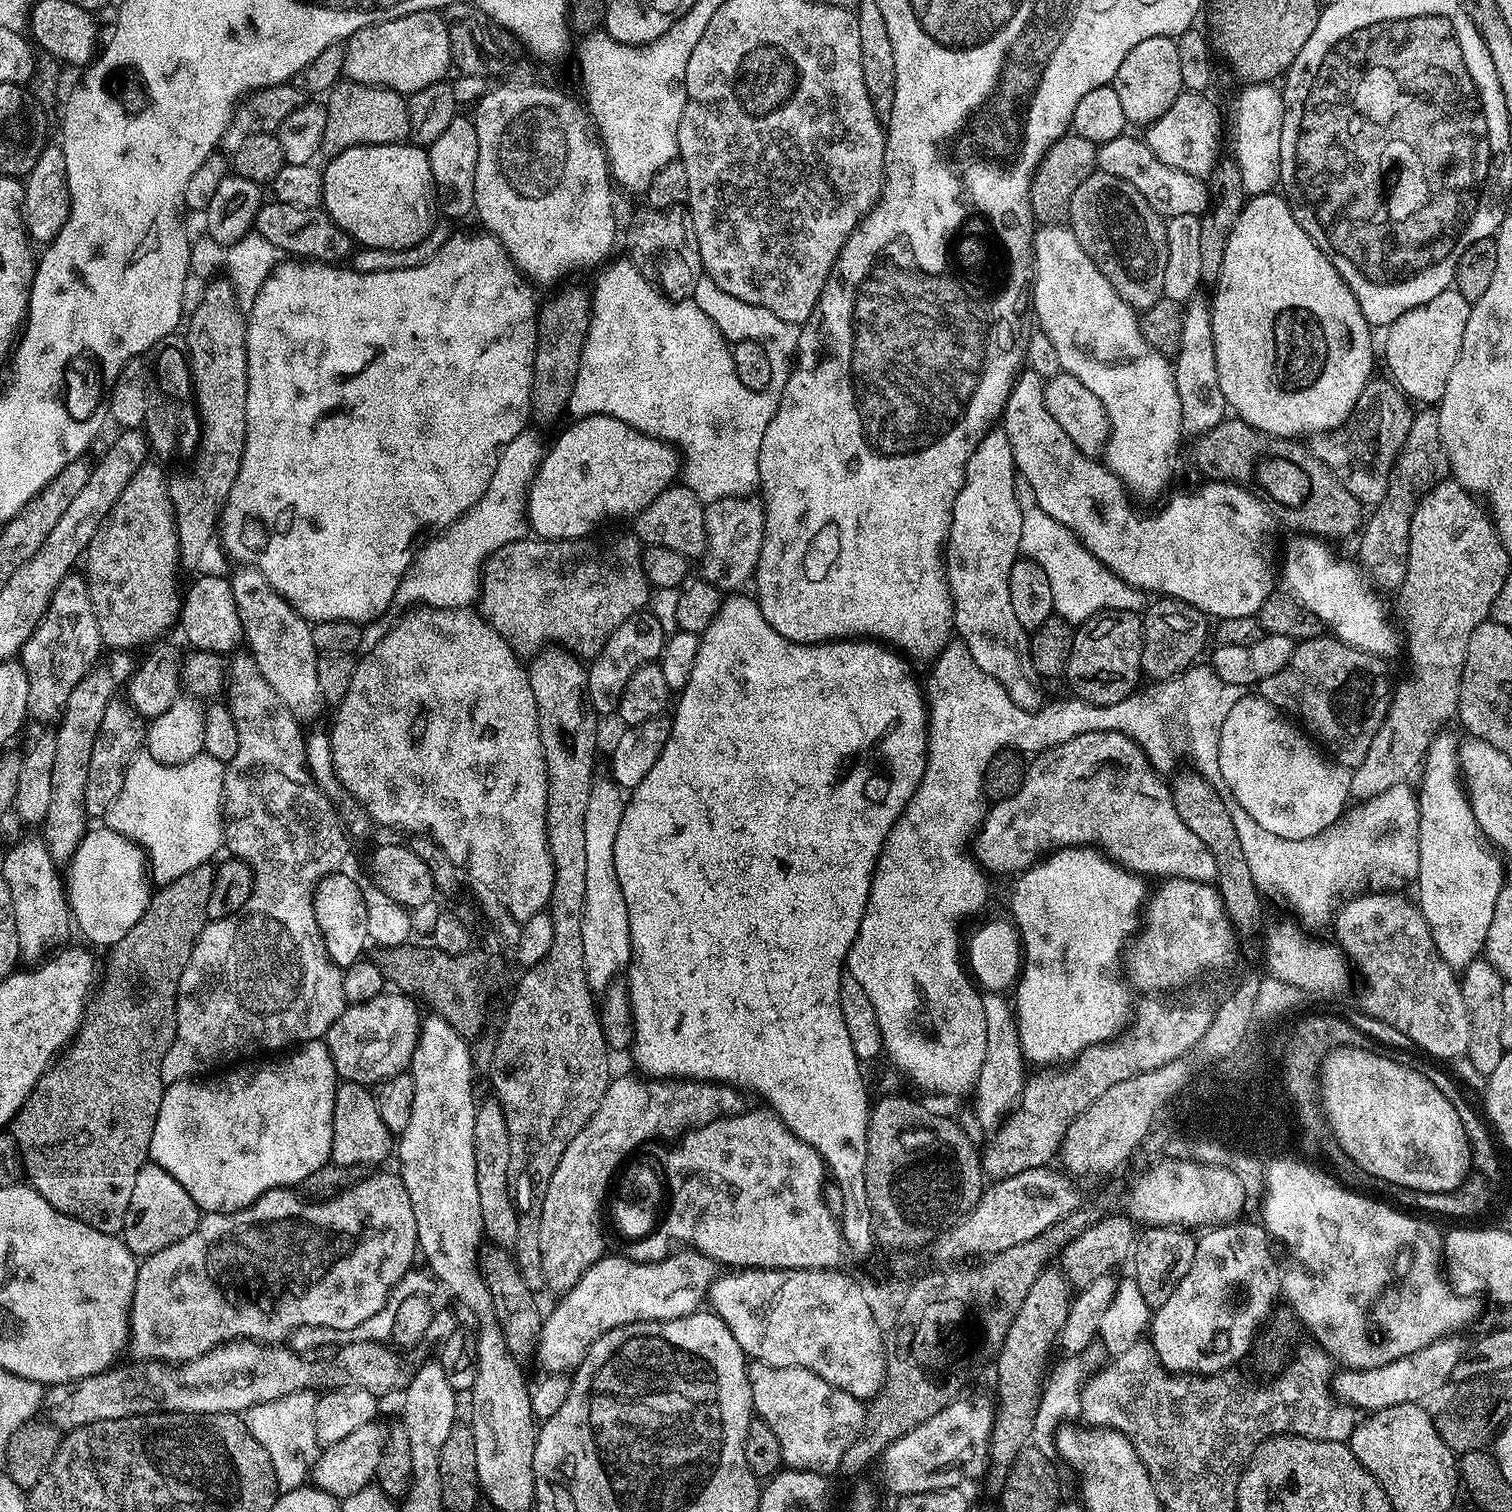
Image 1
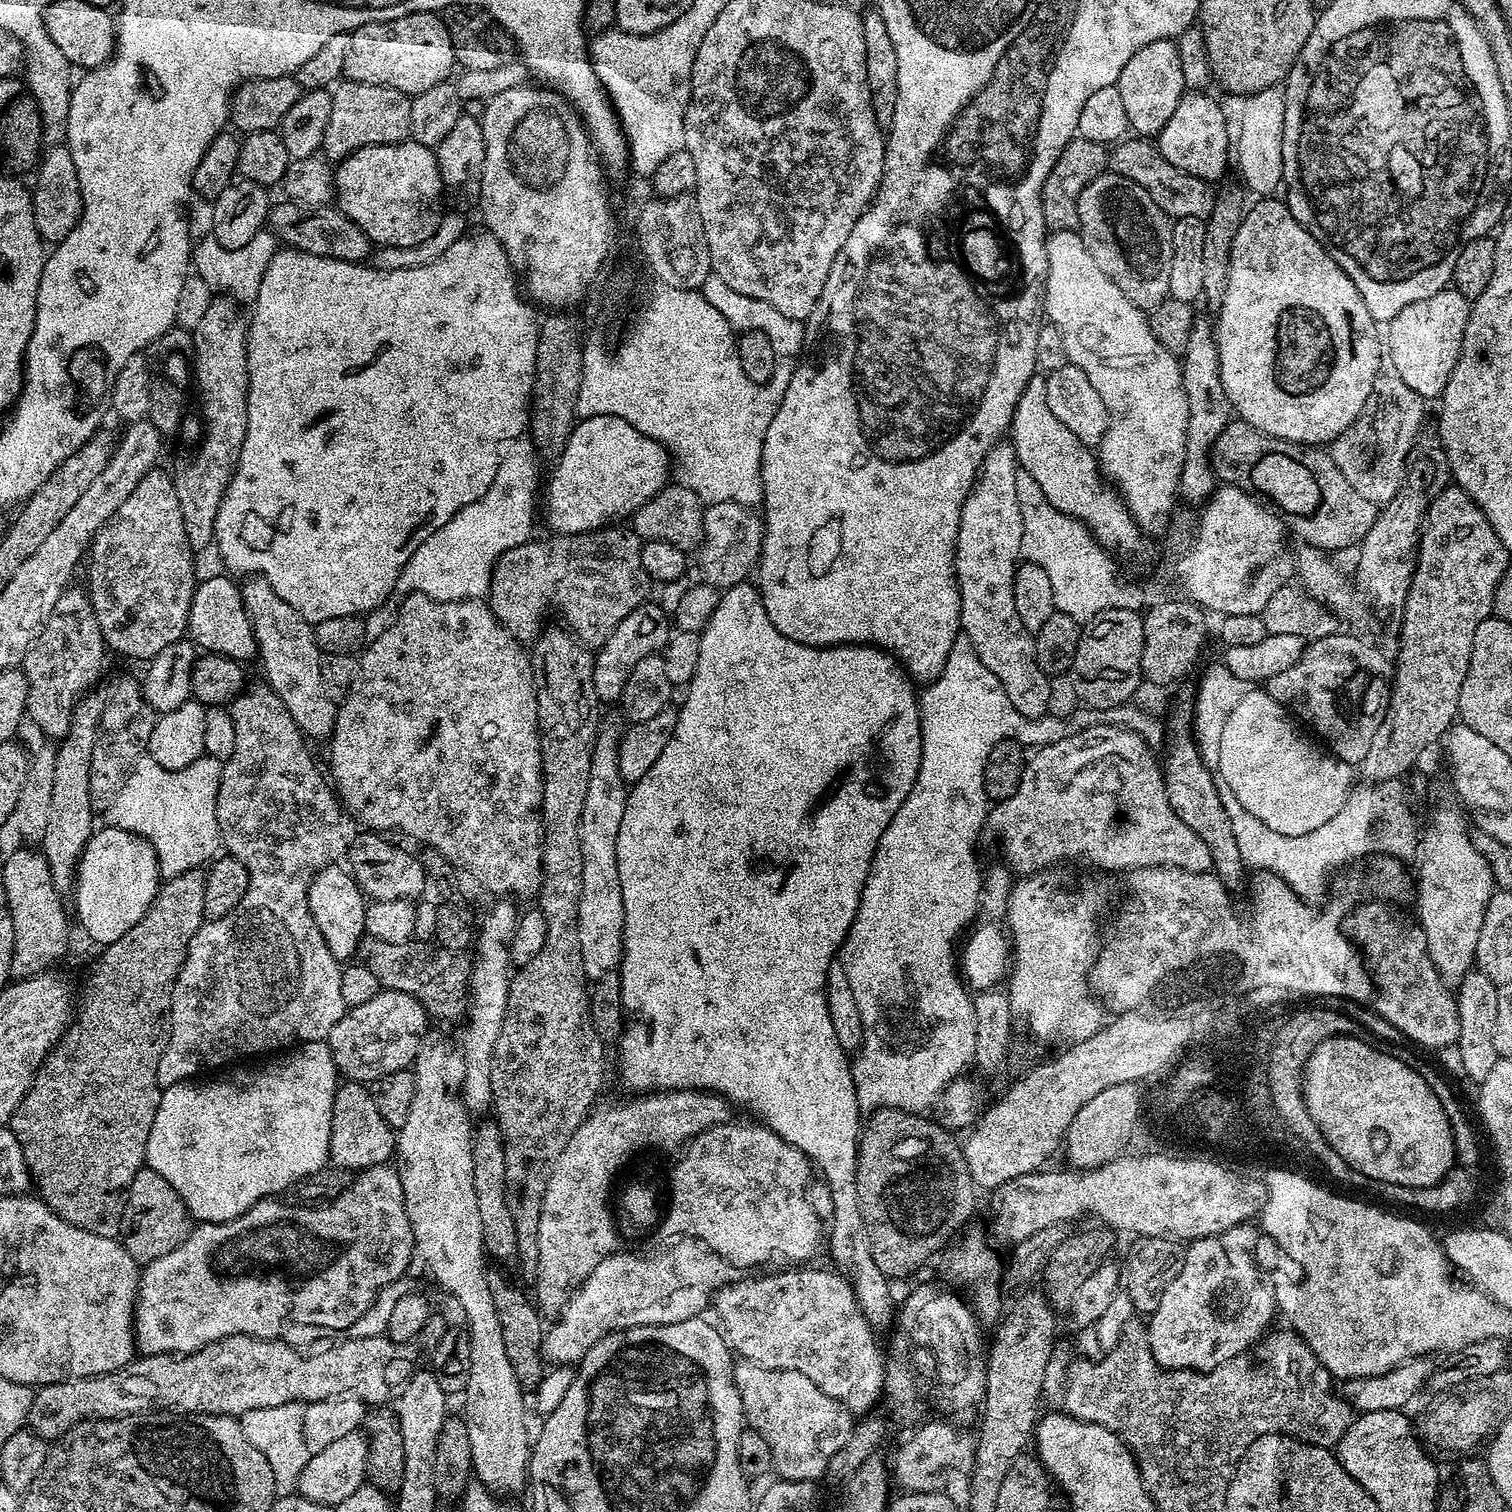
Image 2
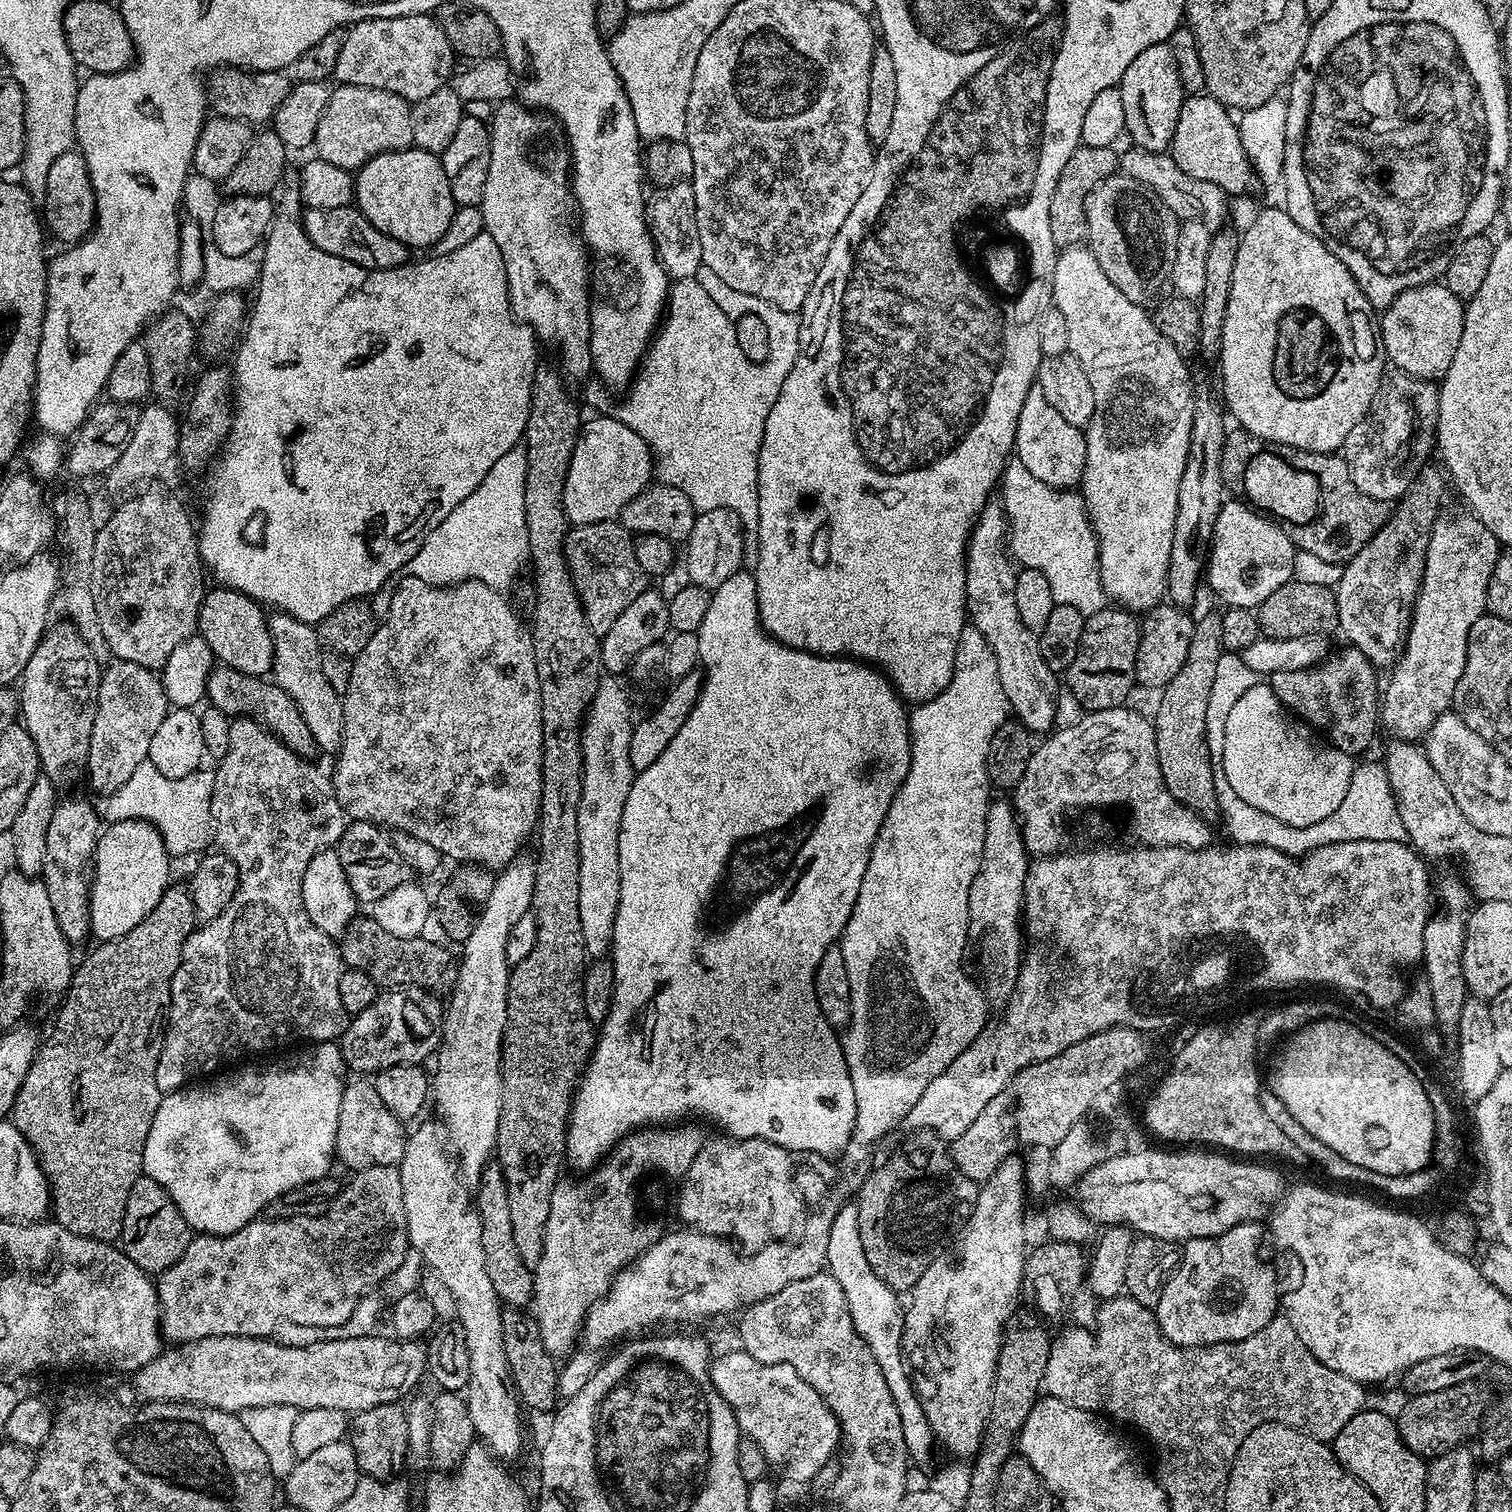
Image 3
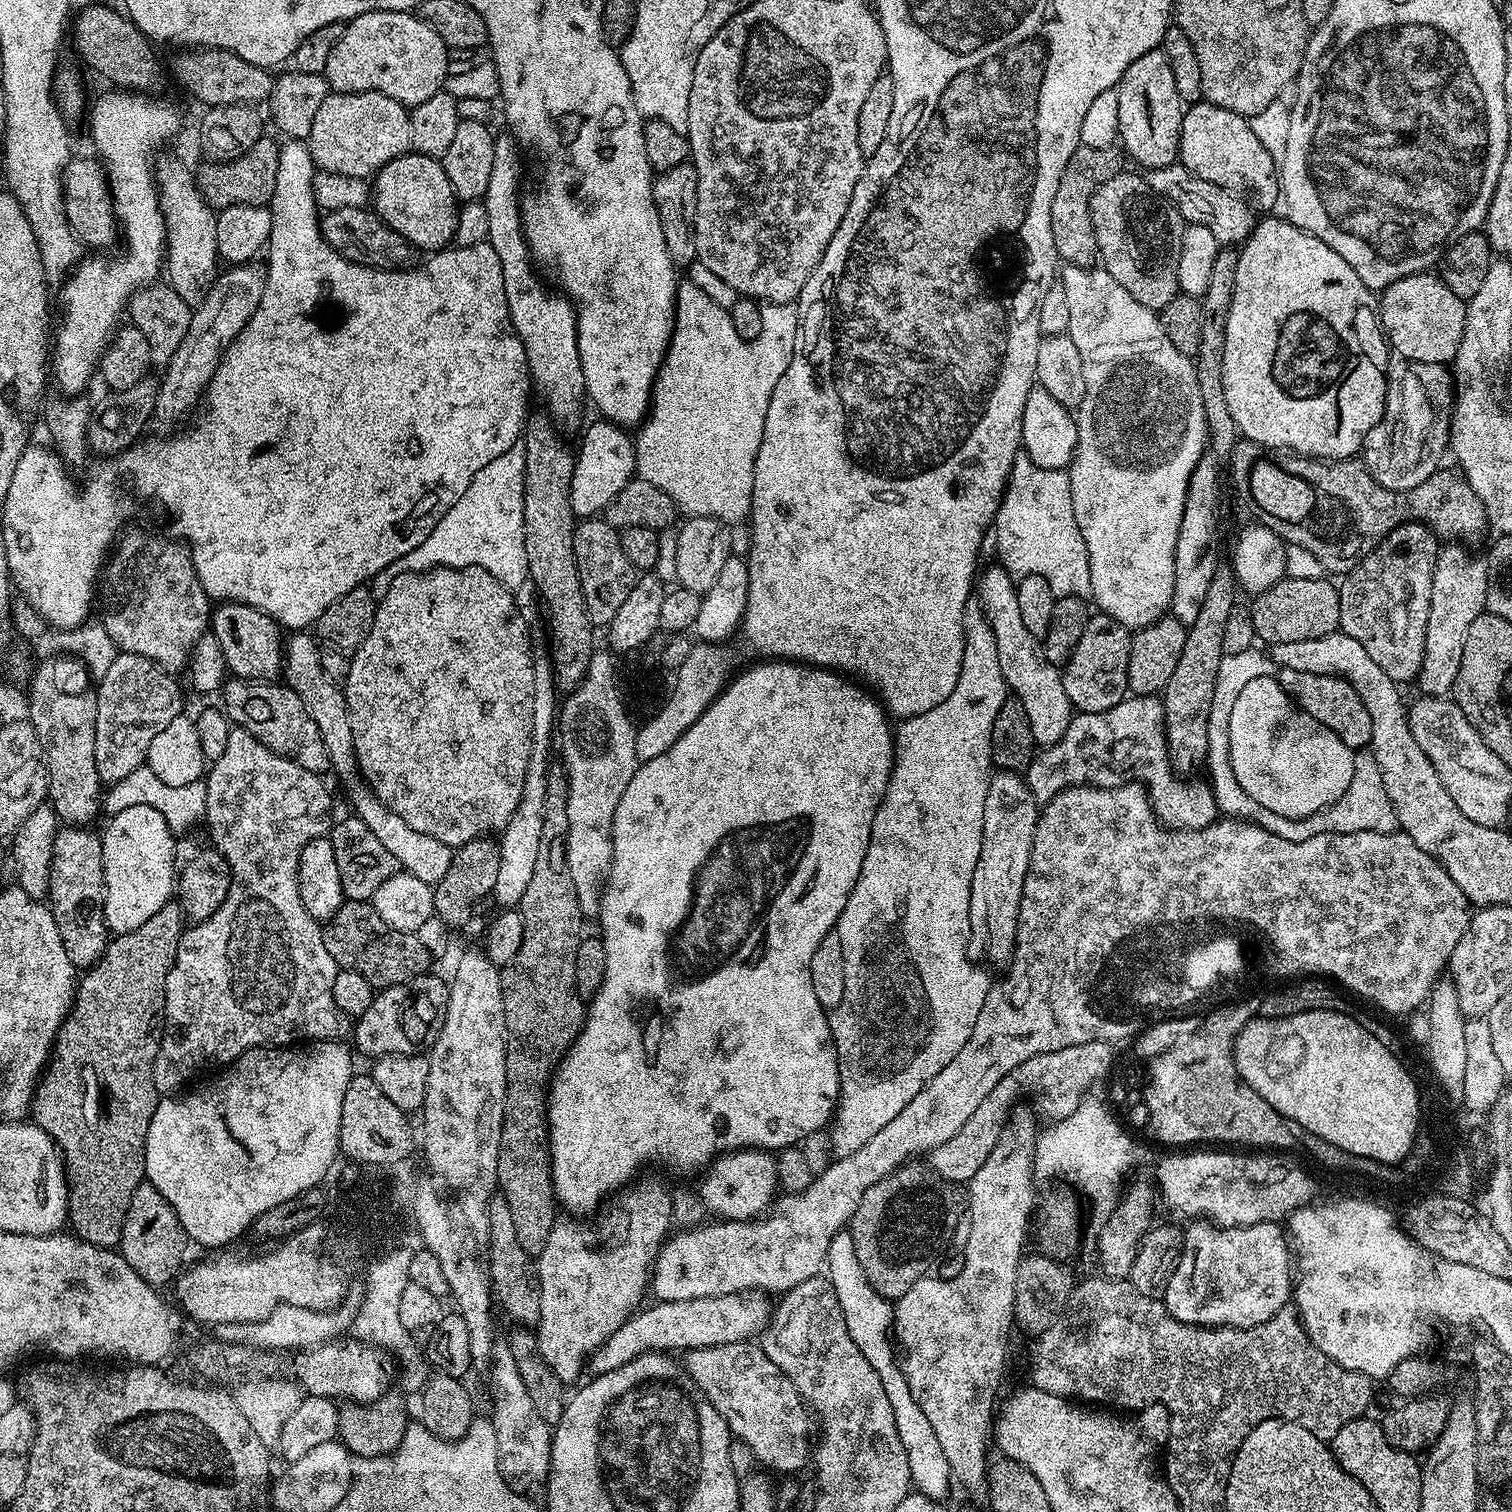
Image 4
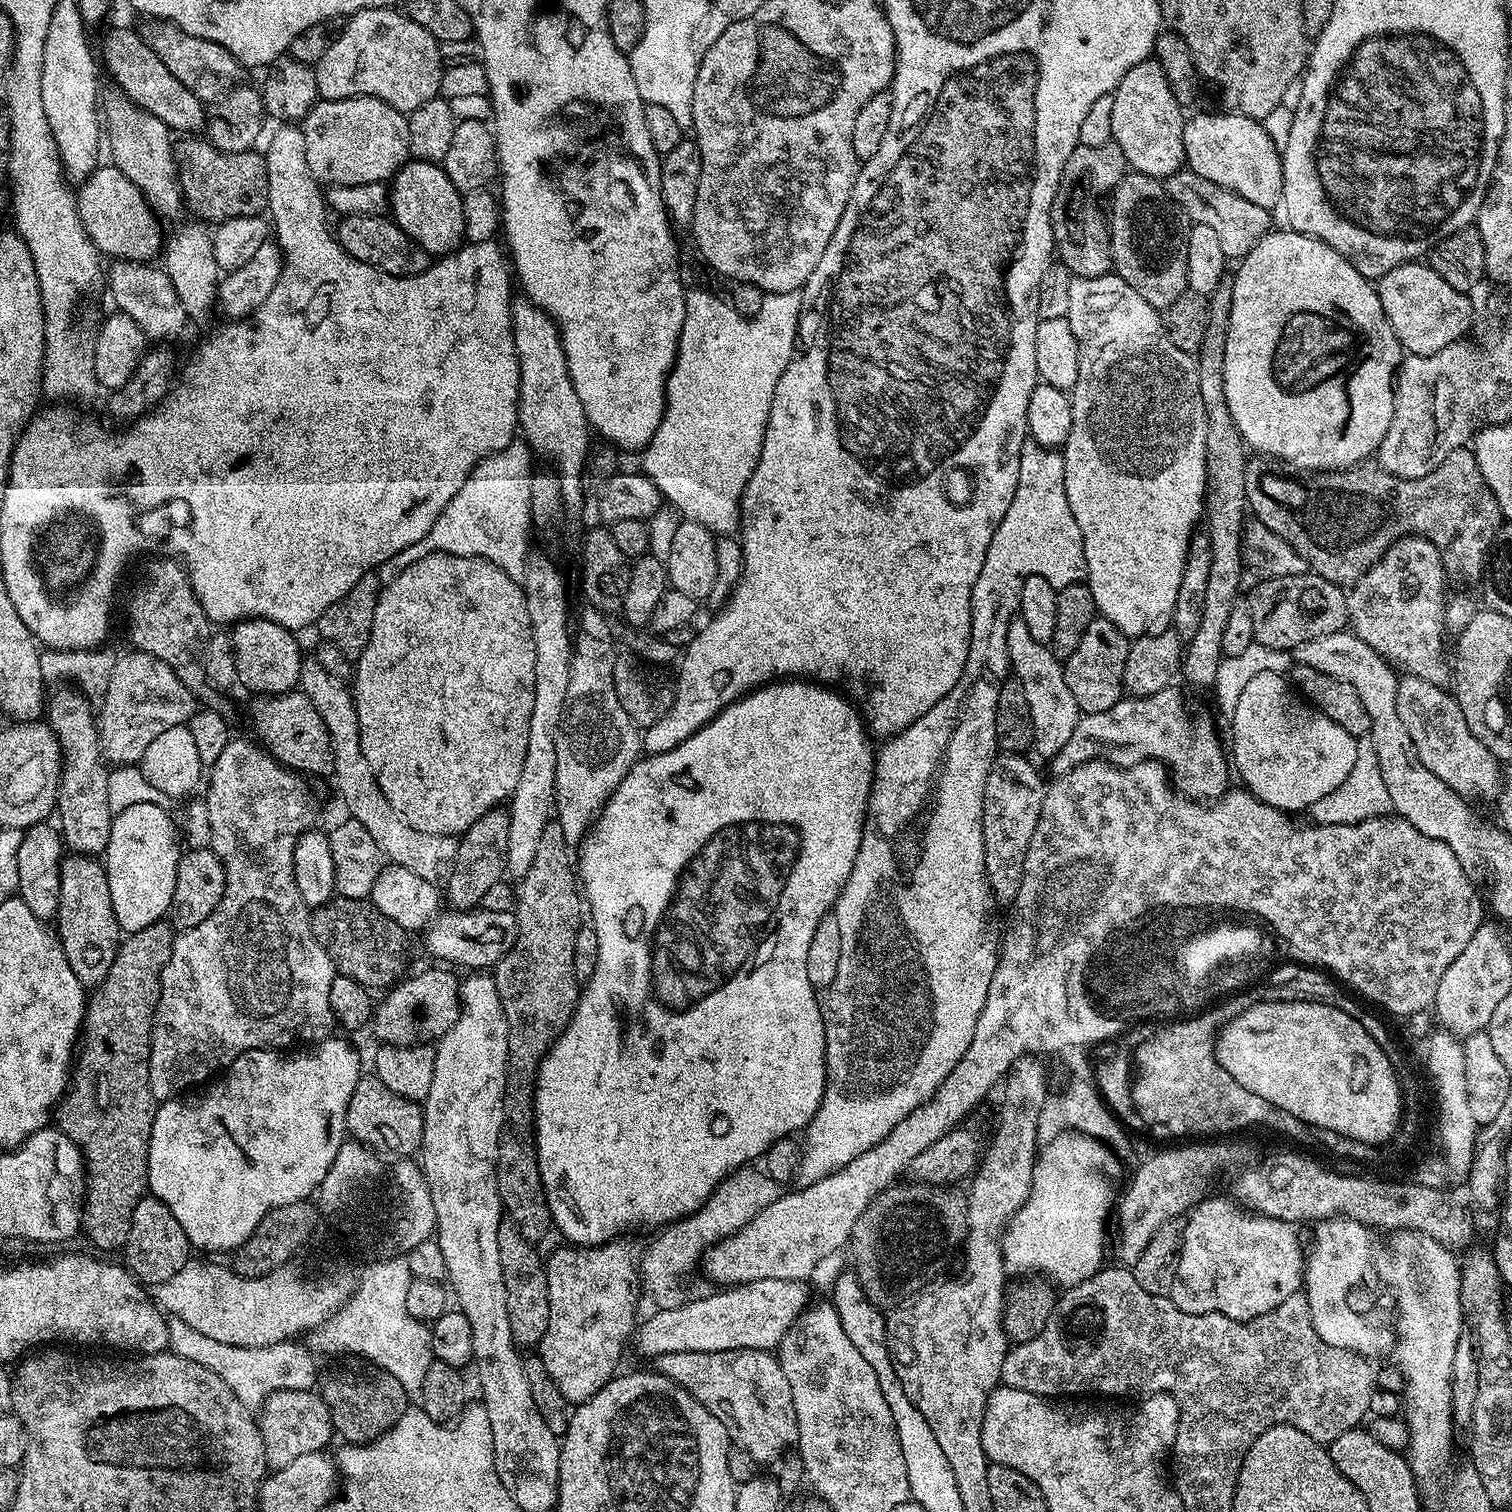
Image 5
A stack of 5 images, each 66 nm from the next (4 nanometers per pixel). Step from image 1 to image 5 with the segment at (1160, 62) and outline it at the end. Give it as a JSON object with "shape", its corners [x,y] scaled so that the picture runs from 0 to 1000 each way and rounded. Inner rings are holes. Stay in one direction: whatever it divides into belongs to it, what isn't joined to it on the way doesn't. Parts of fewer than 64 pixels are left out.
{"shape":[[[760,38],[753,41],[753,44],[747,44],[747,46],[745,46],[742,54],[739,54],[738,60],[735,63],[737,67],[735,73],[735,93],[742,99],[744,109],[748,113],[765,118],[772,118],[781,113],[784,110],[782,89],[784,77],[784,75],[780,75],[782,74],[782,69],[776,65],[774,54],[771,54],[771,49],[766,40]]]}

